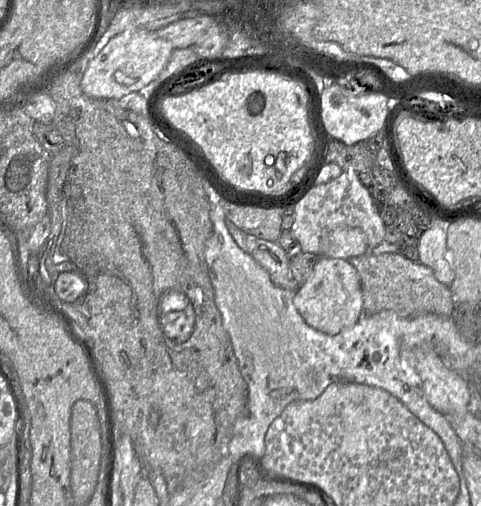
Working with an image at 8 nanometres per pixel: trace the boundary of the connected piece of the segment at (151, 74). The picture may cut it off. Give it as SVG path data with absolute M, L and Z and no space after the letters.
M125 29L111 38L89 62L81 80L82 91L89 97L104 100L118 100L130 93L139 92L158 78L173 50L172 43L154 31Z

